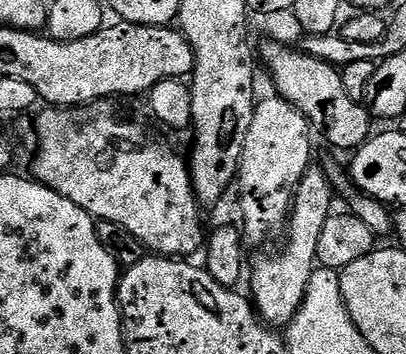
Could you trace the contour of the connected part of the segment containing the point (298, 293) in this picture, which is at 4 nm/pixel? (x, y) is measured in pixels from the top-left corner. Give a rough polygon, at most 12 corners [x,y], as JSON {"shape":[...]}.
{"shape":[[322,166],[308,167],[287,240],[250,264],[250,298],[272,329],[287,328],[317,266],[333,211]]}

